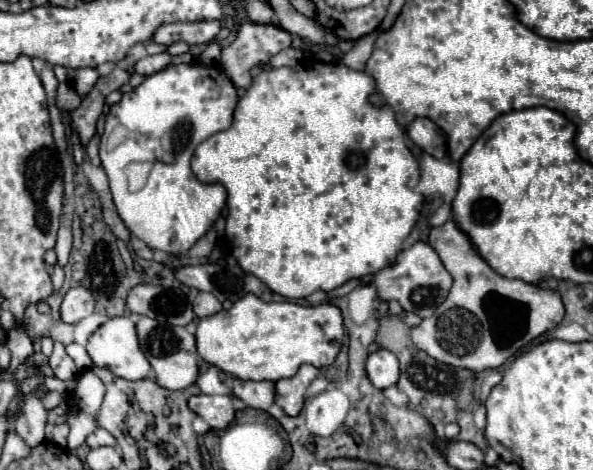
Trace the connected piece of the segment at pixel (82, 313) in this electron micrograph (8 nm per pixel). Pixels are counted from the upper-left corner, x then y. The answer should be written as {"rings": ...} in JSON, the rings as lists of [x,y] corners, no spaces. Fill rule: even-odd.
{"rings":[[[77,285],[65,293],[65,299],[61,305],[61,319],[65,323],[77,323],[77,321],[89,317],[93,313],[93,309],[95,309],[93,293],[89,289]]]}

